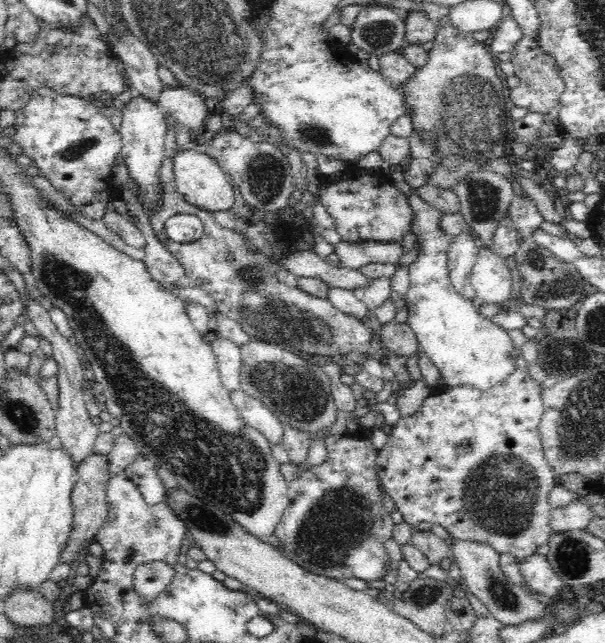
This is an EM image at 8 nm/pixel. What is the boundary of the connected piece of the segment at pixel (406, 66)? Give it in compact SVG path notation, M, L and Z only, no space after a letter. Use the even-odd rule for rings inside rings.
M389 52L377 56L379 59L379 73L390 86L401 93L406 90L406 84L416 76L419 68L414 66L404 55Z

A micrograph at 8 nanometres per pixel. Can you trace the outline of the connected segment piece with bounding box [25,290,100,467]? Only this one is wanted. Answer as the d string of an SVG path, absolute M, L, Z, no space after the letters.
M28 290L25 291L27 304L26 314L29 316L30 321L36 327L38 334L41 334L52 345L53 358L56 360L59 368L58 386L59 386L59 402L58 408L56 408L56 426L57 438L59 442L64 443L64 447L70 451L72 459L74 459L74 465L76 467L80 464L81 460L84 460L94 448L94 442L96 437L100 434L99 425L93 424L90 420L91 416L86 410L86 402L84 402L84 394L82 393L81 376L85 371L80 362L78 352L74 349L74 346L68 341L68 337L65 337L58 331L57 326L51 321L51 316L47 309L44 309L40 305L39 301L36 301L30 295Z

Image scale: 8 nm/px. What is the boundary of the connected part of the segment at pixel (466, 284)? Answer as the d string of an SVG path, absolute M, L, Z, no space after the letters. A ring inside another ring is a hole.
M460 234L452 238L448 252L450 279L453 288L461 294L462 298L473 301L477 292L473 290L469 280L473 262L477 255L478 246L467 234Z

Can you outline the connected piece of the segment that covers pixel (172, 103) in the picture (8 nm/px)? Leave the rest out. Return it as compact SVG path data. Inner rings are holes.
M168 86L160 89L157 102L166 108L166 112L190 132L201 129L209 118L207 106L200 95L190 89L178 86Z

